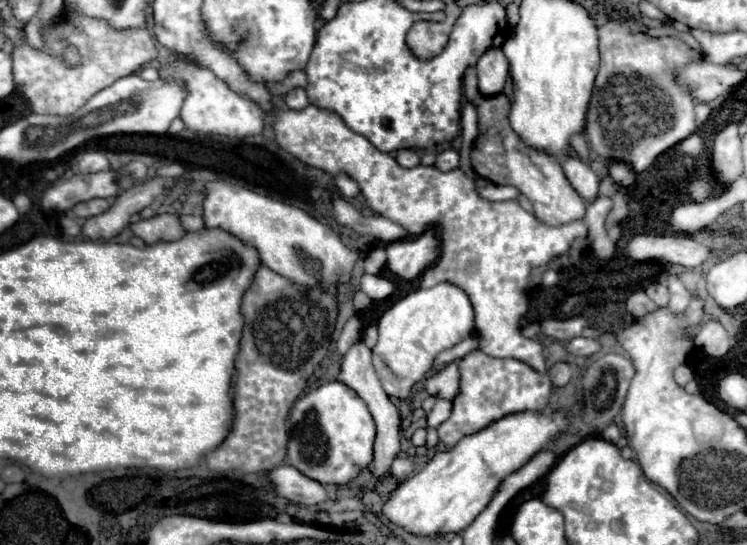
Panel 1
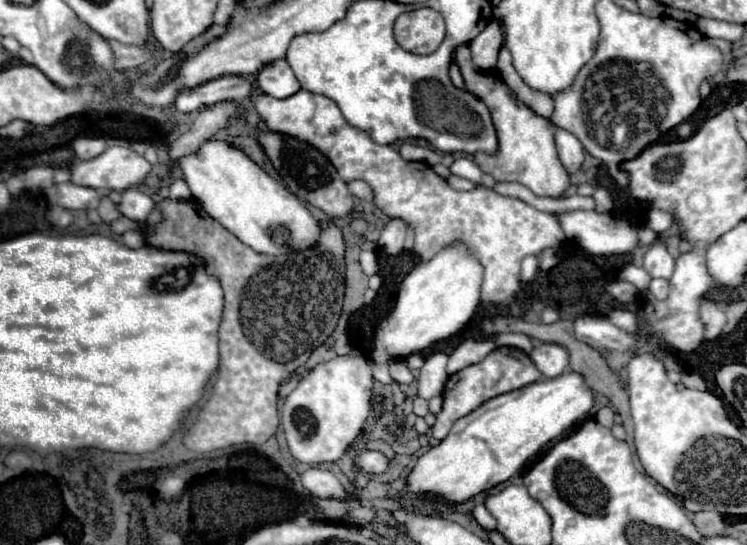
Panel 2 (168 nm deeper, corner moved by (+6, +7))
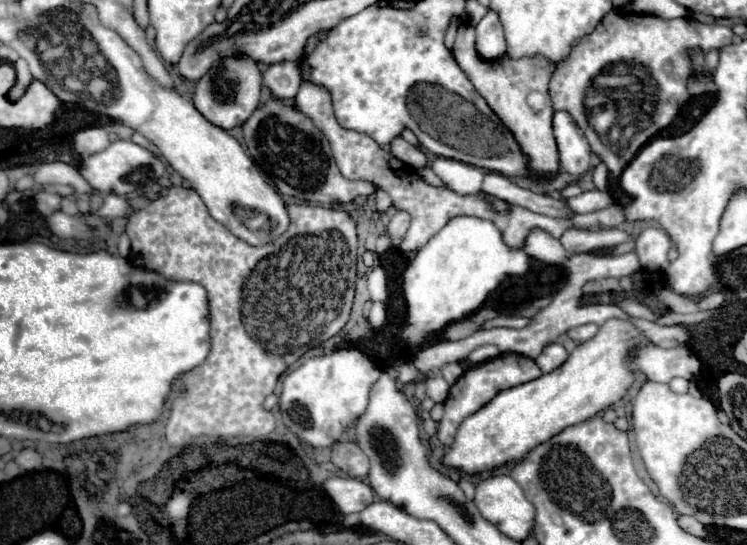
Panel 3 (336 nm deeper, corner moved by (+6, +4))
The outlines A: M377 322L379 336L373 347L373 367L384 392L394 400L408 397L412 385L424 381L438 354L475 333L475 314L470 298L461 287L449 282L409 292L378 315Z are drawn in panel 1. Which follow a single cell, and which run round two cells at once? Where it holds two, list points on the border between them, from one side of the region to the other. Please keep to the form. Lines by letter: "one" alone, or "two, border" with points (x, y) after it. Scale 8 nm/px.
A: one

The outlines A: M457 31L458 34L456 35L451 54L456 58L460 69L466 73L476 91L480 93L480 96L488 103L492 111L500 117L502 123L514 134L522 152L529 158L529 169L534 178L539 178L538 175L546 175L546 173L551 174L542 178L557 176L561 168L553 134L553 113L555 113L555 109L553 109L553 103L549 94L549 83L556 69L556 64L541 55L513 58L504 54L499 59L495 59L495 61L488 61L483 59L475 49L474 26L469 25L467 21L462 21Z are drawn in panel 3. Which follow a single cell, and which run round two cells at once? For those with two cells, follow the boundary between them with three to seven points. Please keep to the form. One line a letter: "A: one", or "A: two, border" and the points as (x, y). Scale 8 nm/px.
A: one

